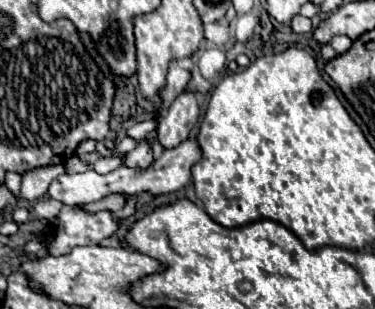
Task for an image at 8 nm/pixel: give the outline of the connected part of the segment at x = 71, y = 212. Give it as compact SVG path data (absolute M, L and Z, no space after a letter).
M63 206L57 216L53 240L49 242L49 254L61 256L75 246L99 244L103 238L111 236L117 226L111 212L87 214L75 206Z

